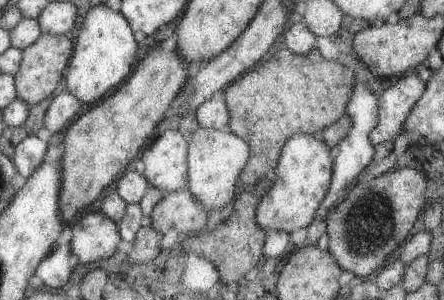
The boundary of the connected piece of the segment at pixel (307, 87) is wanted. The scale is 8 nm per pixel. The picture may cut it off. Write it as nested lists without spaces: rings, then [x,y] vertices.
[[[313,48],[304,55],[293,54],[287,49],[277,49],[267,58],[267,61],[257,63],[249,72],[243,72],[235,77],[223,88],[223,98],[228,112],[228,121],[225,129],[237,135],[249,149],[250,155],[245,166],[239,173],[238,180],[243,186],[255,184],[265,176],[270,176],[276,165],[276,160],[283,144],[289,136],[294,134],[318,135],[326,126],[335,122],[345,113],[345,106],[351,92],[353,92],[354,72],[344,62],[323,58],[323,55]]]

